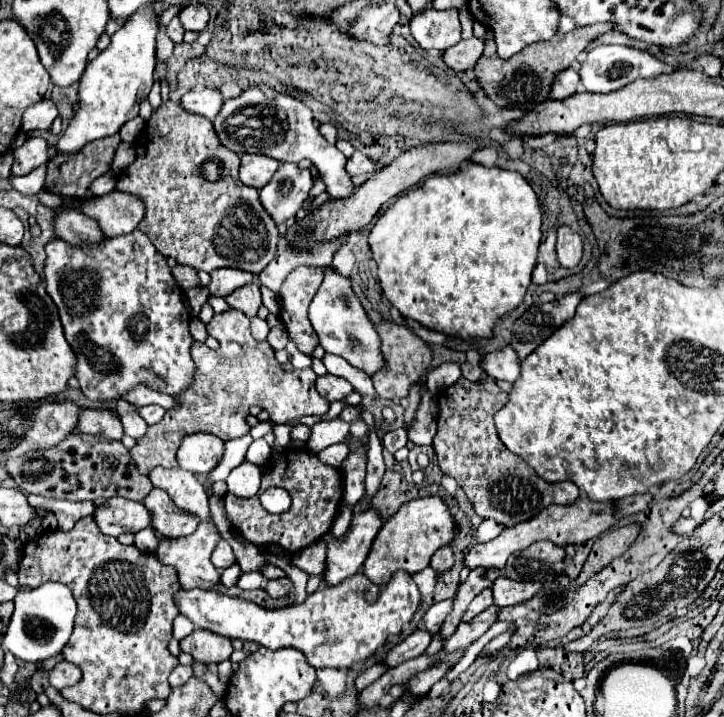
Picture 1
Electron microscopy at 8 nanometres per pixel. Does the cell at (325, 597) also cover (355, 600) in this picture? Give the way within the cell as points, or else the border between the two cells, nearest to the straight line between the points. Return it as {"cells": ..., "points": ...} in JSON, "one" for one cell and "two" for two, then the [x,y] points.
{"cells":"one","points":[[338,616]]}

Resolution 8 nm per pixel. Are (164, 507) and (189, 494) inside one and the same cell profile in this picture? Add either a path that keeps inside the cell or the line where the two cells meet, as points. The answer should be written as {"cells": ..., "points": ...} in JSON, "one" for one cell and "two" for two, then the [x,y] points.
{"cells":"two","points":[[155,487],[161,488],[165,493],[168,493],[172,502],[179,506],[180,510],[197,514],[201,521]]}

